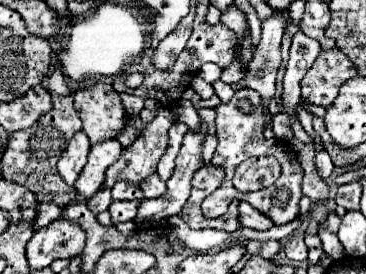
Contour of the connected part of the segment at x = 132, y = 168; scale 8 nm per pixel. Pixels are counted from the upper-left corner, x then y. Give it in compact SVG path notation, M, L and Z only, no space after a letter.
M161 108L157 118L149 124L143 124L139 118L129 118L131 126L143 126L145 132L139 136L129 148L125 148L119 160L107 168L105 186L113 186L115 182L131 182L141 184L149 174L157 170L159 158L165 154L169 142L169 128L173 124L173 114L169 108Z

